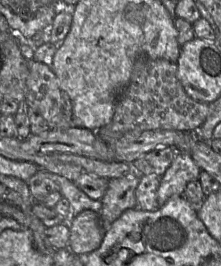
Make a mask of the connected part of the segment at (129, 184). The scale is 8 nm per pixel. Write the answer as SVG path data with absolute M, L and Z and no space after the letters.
M134 171L123 177L110 179L108 188L101 199L102 209L99 213L104 230L128 209L137 207L135 190L141 175Z

